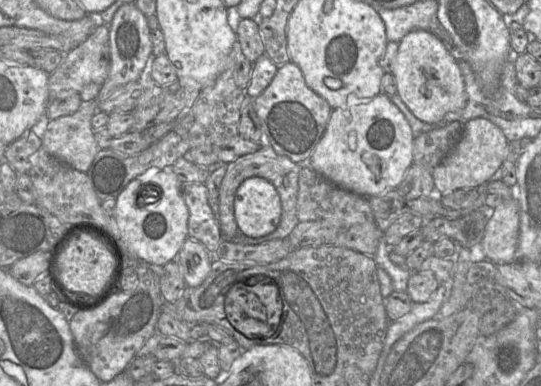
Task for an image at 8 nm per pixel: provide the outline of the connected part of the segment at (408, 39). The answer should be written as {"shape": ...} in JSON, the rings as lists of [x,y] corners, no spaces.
{"shape":[[[413,30],[402,38],[398,46],[392,75],[397,94],[417,119],[425,123],[437,123],[447,113],[465,107],[467,93],[462,72],[456,59],[438,37],[424,30]]]}

